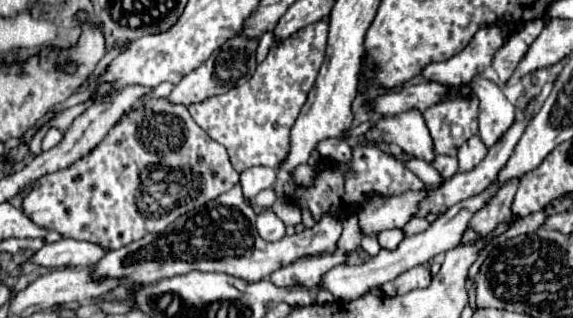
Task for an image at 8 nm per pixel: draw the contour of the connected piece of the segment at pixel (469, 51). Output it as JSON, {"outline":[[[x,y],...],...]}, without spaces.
{"outline":[[[481,29],[481,33],[477,33],[477,39],[473,39],[473,45],[467,45],[461,53],[457,53],[457,57],[451,57],[449,61],[443,63],[431,63],[427,67],[421,69],[421,77],[427,81],[437,81],[443,85],[467,85],[473,75],[483,75],[493,79],[495,83],[500,85],[499,78],[495,70],[491,67],[491,59],[495,55],[495,51],[499,47],[503,47],[505,43],[505,33],[501,33],[501,29]]]}

